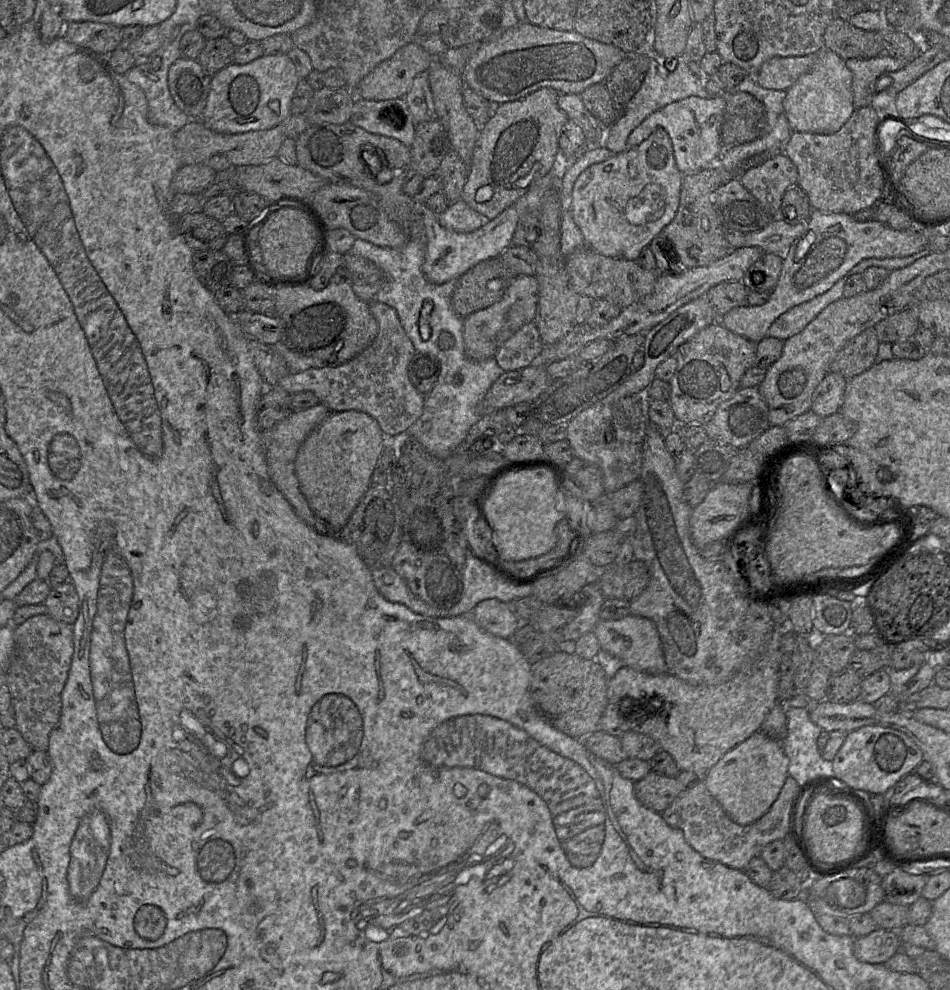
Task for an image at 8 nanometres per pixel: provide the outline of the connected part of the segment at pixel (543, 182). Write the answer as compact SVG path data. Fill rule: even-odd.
M557 169L541 178L526 194L520 197L512 206L501 214L489 220L479 229L470 233L461 233L444 228L438 221L438 216L424 204L422 217L426 235L426 255L422 266L425 277L434 284L443 284L457 280L476 264L499 257L512 243L517 224L522 216L535 212L538 214L542 199L548 189L558 187L561 190L562 169Z

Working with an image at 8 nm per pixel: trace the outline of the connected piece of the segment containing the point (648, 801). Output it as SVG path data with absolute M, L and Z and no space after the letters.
M650 772L634 782L636 799L646 808L661 813L686 789L675 777Z

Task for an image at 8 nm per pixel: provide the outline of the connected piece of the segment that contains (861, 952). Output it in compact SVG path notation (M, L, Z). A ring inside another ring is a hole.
M877 929L854 939L855 957L869 964L884 964L901 949L902 942L895 930Z

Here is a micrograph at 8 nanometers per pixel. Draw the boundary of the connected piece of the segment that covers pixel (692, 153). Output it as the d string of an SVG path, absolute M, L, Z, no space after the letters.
M690 96L669 104L649 115L629 135L628 148L637 147L657 129L662 128L672 142L677 168L682 174L697 172L715 163L724 147L721 142L721 127L726 108L725 97L701 98Z

